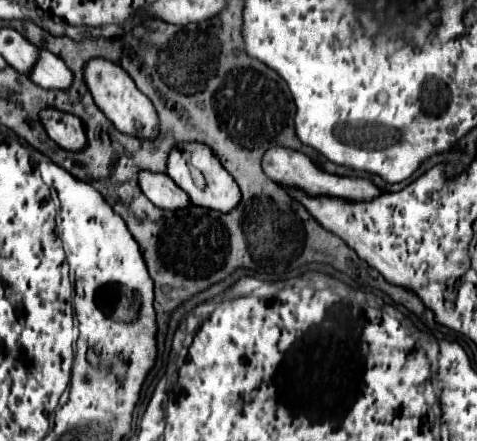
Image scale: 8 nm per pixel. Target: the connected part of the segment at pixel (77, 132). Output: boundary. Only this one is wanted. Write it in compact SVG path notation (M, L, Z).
M45 107L41 111L41 125L45 127L47 135L63 149L79 151L85 147L85 129L77 115L63 111L59 113L53 107Z

